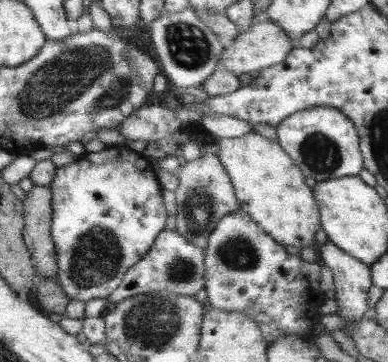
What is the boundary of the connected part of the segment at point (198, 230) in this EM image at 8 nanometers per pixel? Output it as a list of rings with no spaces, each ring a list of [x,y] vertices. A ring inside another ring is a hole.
[[[208,140],[208,144],[197,142],[204,155],[192,161],[182,161],[174,172],[178,177],[178,188],[173,192],[177,206],[176,231],[192,244],[200,246],[201,250],[205,250],[208,249],[209,236],[216,230],[217,224],[224,216],[239,210],[240,202],[232,178],[216,153],[215,142],[211,140]]]

